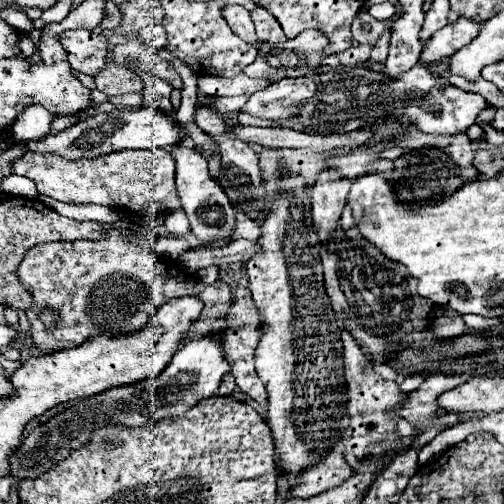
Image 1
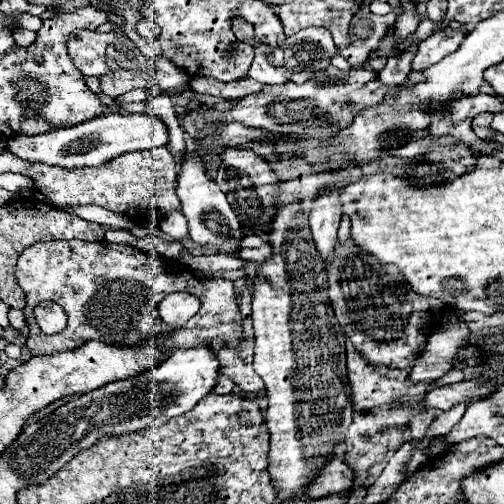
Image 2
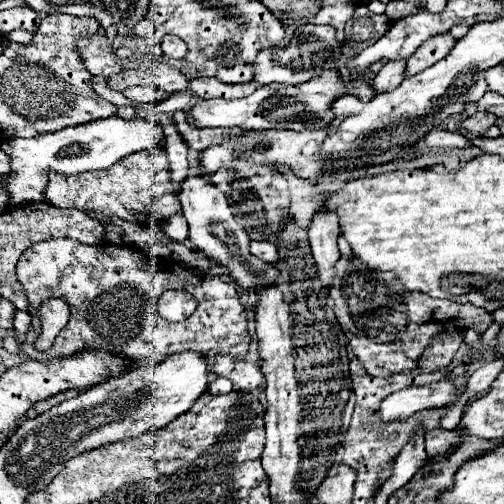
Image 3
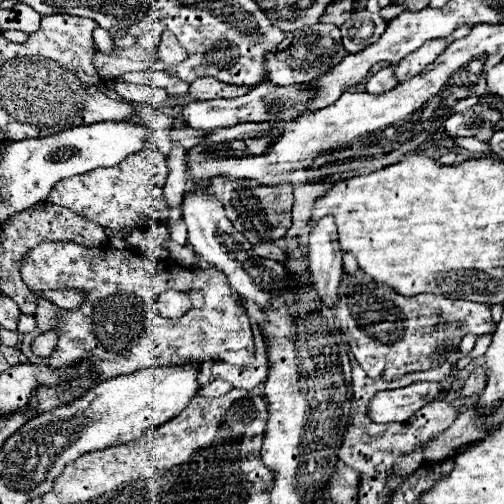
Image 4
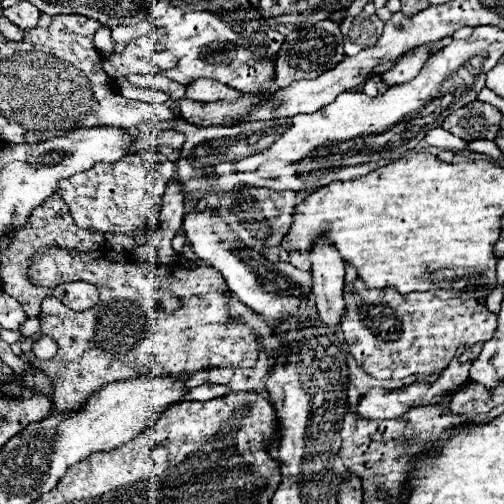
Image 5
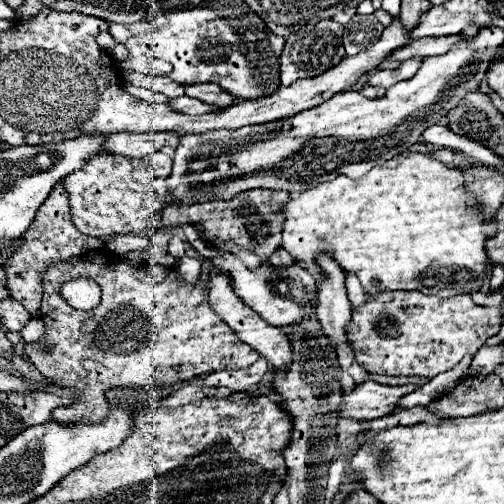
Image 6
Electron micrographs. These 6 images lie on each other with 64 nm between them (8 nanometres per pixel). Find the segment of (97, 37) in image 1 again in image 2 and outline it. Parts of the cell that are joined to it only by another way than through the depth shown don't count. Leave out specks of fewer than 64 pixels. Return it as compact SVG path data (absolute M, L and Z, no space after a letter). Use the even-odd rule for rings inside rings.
M80 30L74 32L68 40L68 50L72 54L72 60L84 76L104 76L110 72L110 66L106 62L106 46L120 44L120 32L92 32L92 30Z

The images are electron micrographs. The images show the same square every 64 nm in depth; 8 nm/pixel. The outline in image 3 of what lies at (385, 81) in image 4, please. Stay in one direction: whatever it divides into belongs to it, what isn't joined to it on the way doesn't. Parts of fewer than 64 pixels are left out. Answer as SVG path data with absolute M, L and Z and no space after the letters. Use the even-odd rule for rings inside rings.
M404 60L400 62L388 62L372 80L372 88L376 92L388 92L394 90L396 86L400 86L400 82L404 80Z

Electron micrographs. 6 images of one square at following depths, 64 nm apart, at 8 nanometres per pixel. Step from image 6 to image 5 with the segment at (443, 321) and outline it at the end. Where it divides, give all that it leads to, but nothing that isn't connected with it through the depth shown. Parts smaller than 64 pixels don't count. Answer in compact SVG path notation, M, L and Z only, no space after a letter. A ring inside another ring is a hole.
M356 280L354 292L346 286L346 316L342 320L344 340L358 366L374 378L406 378L410 374L440 374L458 350L488 342L498 324L498 316L476 300L440 300L430 292L402 296L392 288L368 290Z

